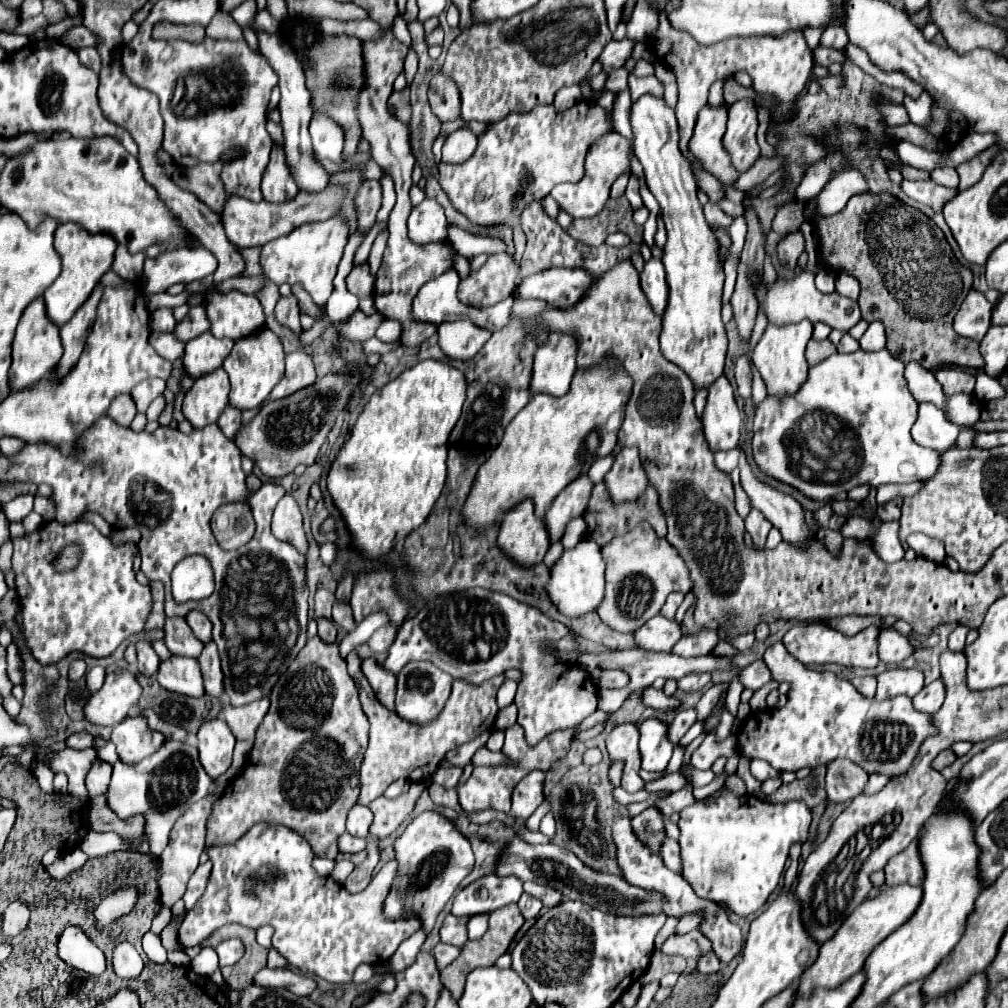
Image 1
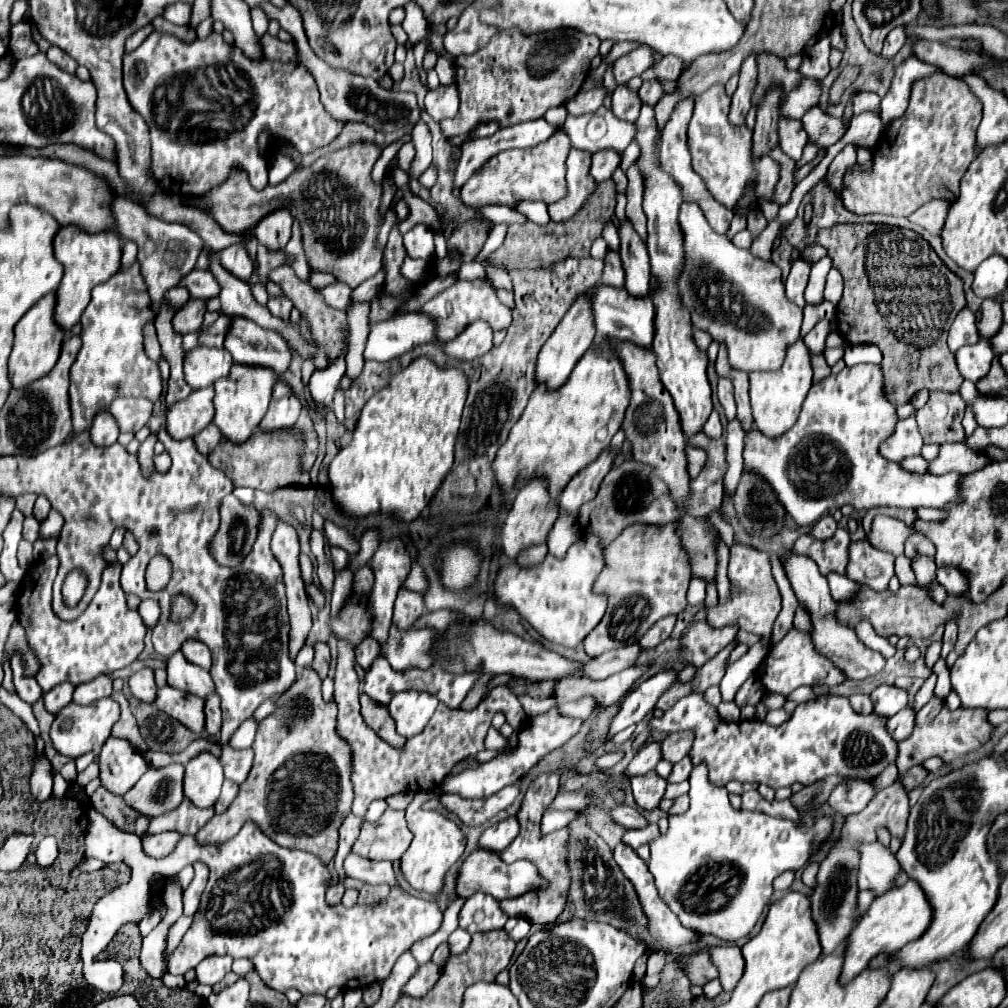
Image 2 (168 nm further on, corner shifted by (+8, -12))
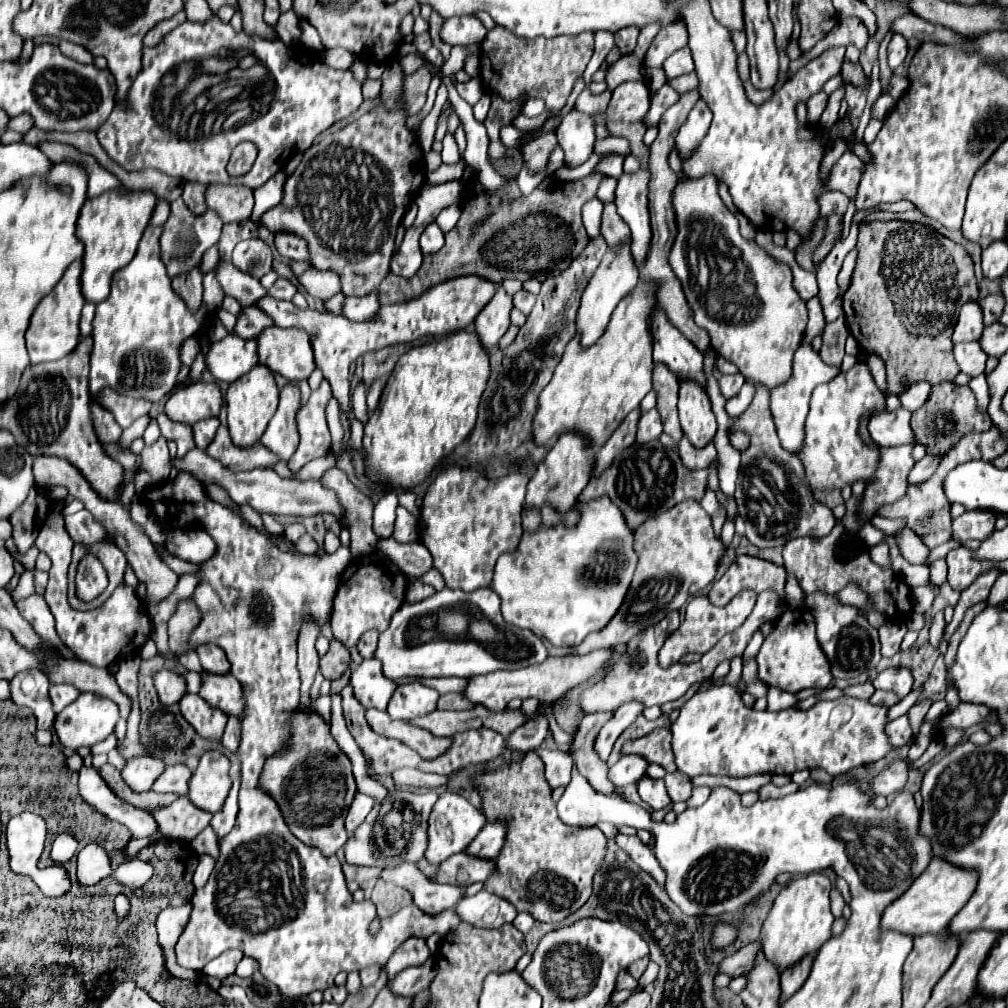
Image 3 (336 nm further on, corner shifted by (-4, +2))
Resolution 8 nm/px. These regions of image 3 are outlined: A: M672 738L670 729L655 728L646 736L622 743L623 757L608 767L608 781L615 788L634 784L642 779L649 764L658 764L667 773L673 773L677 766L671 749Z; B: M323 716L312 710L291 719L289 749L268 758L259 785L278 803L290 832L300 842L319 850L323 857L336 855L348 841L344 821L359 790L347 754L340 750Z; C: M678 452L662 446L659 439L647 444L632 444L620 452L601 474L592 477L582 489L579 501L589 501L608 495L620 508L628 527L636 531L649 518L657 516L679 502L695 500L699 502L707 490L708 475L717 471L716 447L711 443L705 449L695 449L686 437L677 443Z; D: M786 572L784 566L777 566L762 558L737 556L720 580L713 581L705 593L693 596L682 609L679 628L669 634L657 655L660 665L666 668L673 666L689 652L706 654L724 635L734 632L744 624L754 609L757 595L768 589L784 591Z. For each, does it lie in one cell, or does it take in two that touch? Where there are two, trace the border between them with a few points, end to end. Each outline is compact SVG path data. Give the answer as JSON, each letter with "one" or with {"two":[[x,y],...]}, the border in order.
{"A":{"two":[[623,757],[629,754],[637,754],[648,764]]},"B":"one","C":{"two":[[678,451],[679,458],[690,469],[704,469],[713,463],[715,464]]},"D":{"two":[[705,593],[707,599],[718,606],[723,606],[741,589],[752,590],[756,595]]}}

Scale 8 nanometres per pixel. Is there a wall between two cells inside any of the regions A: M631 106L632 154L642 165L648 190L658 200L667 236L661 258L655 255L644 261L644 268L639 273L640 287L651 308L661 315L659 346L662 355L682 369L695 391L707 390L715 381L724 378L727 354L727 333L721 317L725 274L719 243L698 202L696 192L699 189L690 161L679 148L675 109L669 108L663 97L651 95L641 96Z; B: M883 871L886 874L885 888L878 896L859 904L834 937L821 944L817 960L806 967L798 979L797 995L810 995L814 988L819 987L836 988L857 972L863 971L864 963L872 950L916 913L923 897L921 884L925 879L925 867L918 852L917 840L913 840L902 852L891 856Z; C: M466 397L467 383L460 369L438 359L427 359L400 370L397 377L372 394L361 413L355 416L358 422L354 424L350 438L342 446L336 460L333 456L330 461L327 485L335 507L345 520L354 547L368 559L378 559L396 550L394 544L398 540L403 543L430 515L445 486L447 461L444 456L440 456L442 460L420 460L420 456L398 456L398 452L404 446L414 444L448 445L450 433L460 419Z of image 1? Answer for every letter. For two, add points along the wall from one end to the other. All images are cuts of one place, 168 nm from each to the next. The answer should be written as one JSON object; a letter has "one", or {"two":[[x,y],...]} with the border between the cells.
{"A":{"two":[[661,258],[660,261],[665,272],[667,284],[667,301],[661,314]]},"B":{"two":[[920,885],[903,882],[885,887]]},"C":"one"}

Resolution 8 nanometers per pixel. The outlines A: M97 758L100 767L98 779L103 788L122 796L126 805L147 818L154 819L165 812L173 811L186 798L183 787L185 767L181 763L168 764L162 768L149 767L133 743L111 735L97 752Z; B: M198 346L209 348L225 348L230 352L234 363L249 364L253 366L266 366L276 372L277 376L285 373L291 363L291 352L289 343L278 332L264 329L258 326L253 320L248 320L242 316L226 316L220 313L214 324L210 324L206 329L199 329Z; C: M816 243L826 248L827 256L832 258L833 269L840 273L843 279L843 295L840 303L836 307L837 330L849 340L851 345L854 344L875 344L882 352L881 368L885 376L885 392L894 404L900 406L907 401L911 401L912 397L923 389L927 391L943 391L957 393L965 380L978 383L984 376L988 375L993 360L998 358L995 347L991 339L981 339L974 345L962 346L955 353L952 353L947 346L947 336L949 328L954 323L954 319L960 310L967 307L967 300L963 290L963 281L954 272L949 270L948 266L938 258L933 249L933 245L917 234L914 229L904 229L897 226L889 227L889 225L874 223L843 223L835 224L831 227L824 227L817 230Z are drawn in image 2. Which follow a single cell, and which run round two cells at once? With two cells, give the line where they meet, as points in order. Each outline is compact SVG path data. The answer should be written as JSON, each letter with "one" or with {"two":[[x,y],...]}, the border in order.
{"A":{"two":[[148,766],[135,782],[123,796]]},"B":{"two":[[230,316],[222,341],[223,347]]},"C":{"two":[[955,353],[957,369],[965,379]]}}

